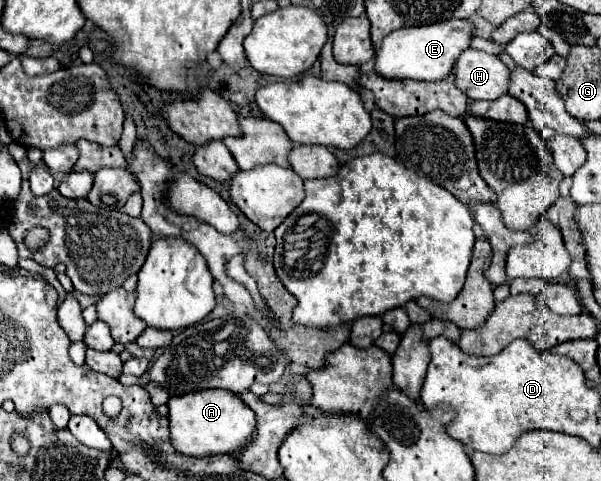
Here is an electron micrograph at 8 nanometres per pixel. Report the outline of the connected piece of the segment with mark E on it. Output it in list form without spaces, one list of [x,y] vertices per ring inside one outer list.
[[[448,19],[424,27],[404,27],[390,33],[376,53],[376,73],[386,79],[420,79],[440,81],[452,73],[452,67],[462,51],[470,47],[474,25],[468,19]]]

